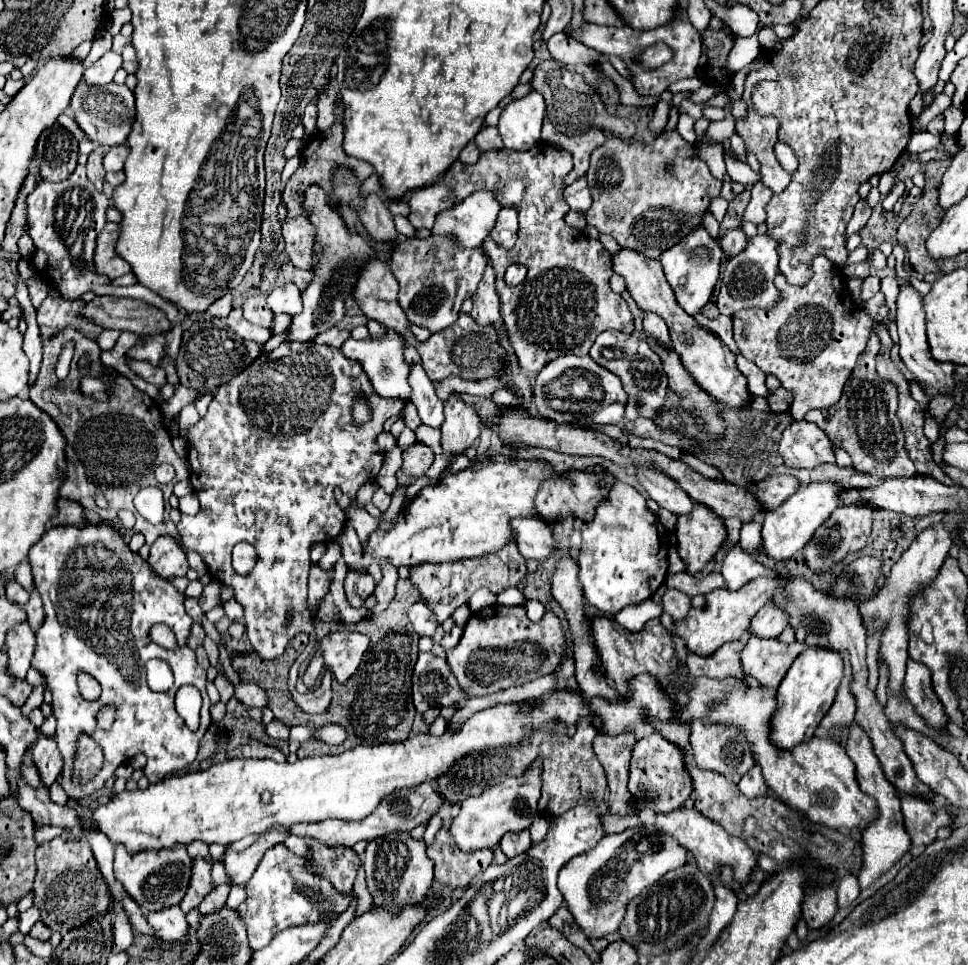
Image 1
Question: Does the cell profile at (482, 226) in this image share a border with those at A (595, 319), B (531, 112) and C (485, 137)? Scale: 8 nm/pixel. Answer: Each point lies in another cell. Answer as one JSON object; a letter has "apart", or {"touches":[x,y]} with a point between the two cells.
{"A":{"touches":[480,190]},"B":"apart","C":"apart"}

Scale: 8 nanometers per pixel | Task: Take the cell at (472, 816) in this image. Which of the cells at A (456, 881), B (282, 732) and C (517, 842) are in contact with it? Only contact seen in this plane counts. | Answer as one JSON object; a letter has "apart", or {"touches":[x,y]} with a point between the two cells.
{"A":{"touches":[461,849]},"B":"apart","C":{"touches":[511,832]}}

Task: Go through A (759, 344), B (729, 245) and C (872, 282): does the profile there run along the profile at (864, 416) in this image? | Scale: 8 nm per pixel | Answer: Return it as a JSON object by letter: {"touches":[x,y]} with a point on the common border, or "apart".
{"A":{"touches":[854,364]},"B":"apart","C":{"touches":[871,297]}}

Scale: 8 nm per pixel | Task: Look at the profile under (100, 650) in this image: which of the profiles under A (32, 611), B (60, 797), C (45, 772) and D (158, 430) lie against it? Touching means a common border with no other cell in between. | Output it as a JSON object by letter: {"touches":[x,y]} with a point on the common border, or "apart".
{"A":{"touches":[42,607]},"B":{"touches":[64,790]},"C":{"touches":[61,756]},"D":{"touches":[116,529]}}

